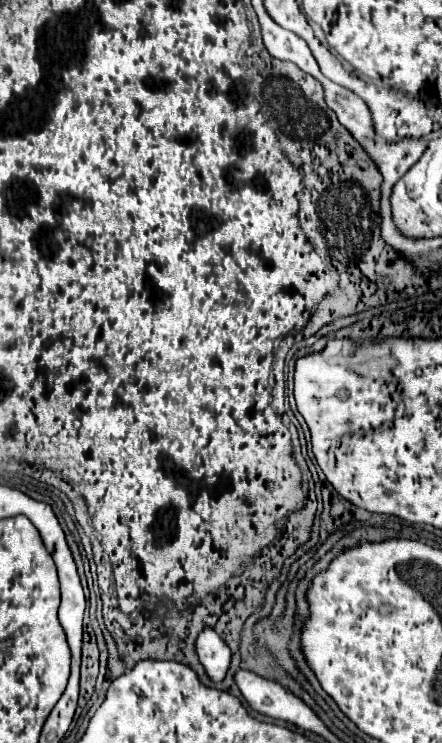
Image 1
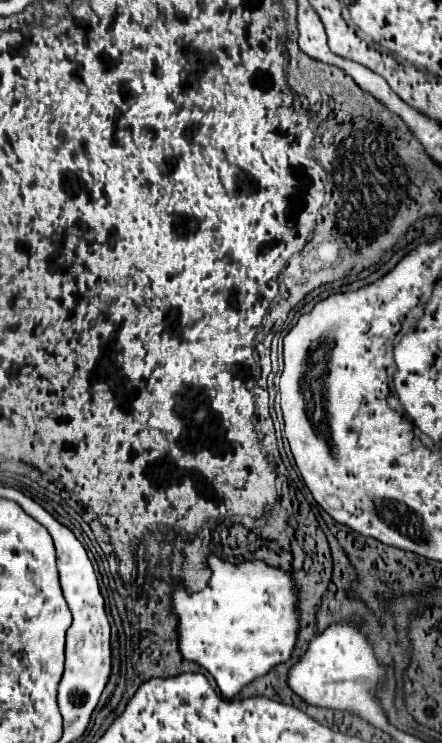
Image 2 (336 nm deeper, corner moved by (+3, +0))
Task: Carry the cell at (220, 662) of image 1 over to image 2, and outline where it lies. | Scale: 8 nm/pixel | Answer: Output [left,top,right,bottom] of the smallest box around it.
[173,556,297,698]

